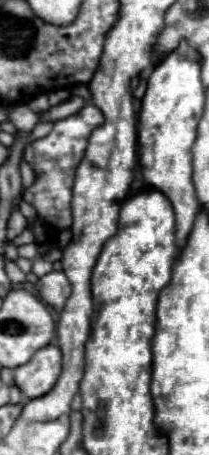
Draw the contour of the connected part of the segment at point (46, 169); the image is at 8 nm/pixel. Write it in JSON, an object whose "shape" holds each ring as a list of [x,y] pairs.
{"shape":[[[87,102],[87,106],[63,120],[57,120],[53,130],[39,140],[33,140],[25,148],[25,162],[29,162],[37,174],[35,184],[25,192],[25,202],[33,204],[39,212],[39,218],[45,222],[47,230],[51,234],[57,234],[73,224],[71,216],[71,190],[73,190],[73,180],[75,180],[75,170],[85,154],[87,140],[95,128],[103,124],[103,112],[93,104]]]}

